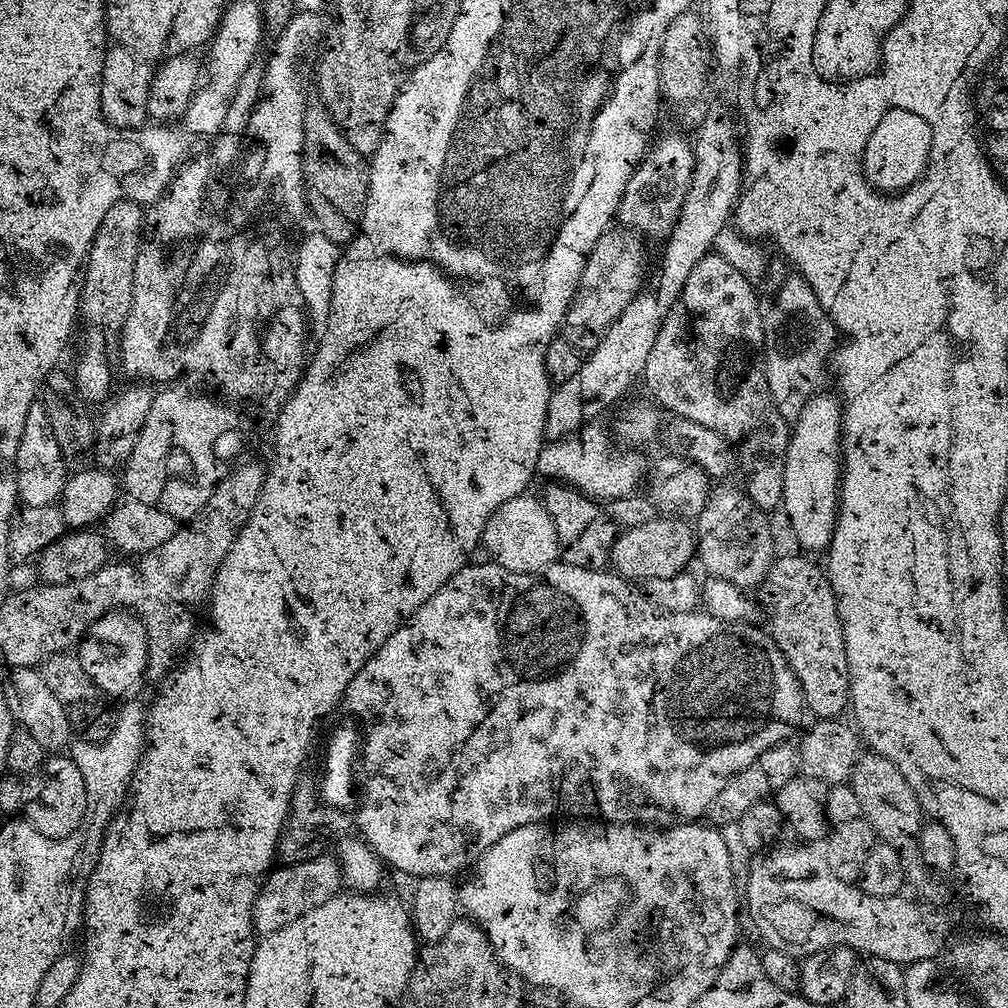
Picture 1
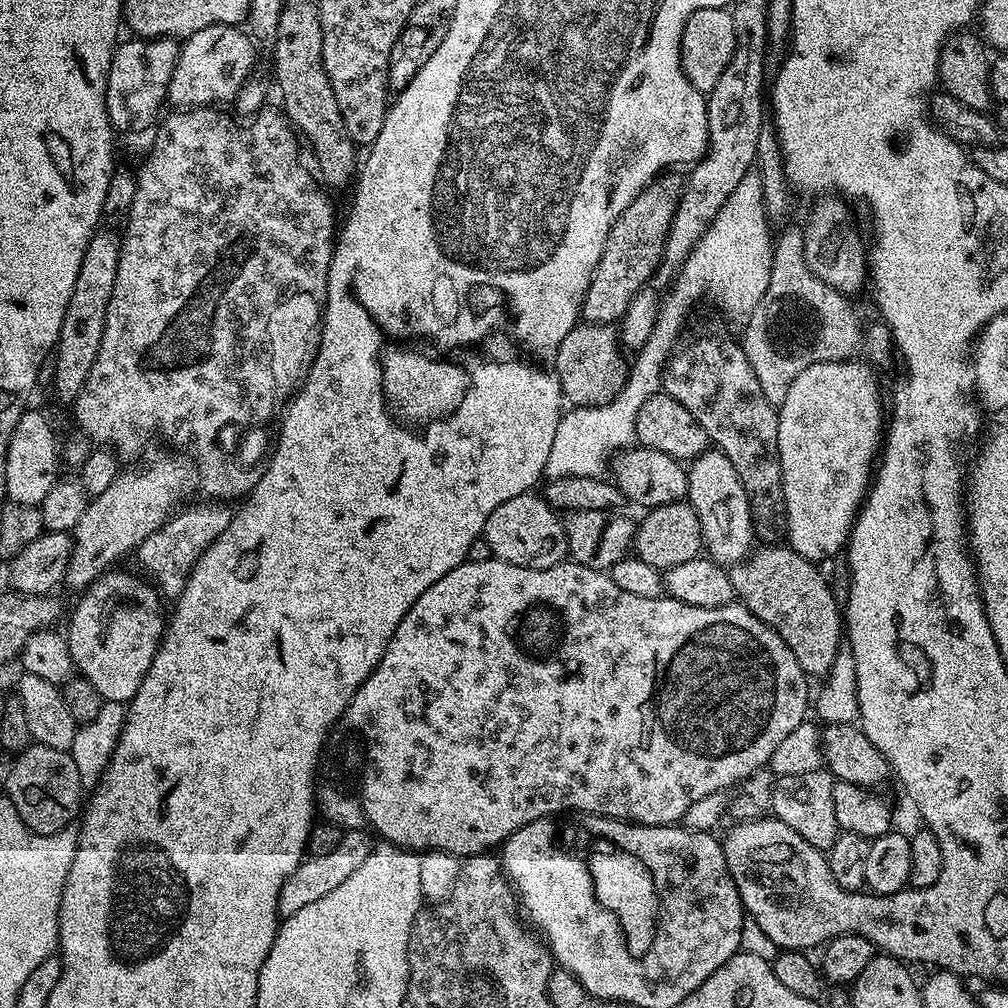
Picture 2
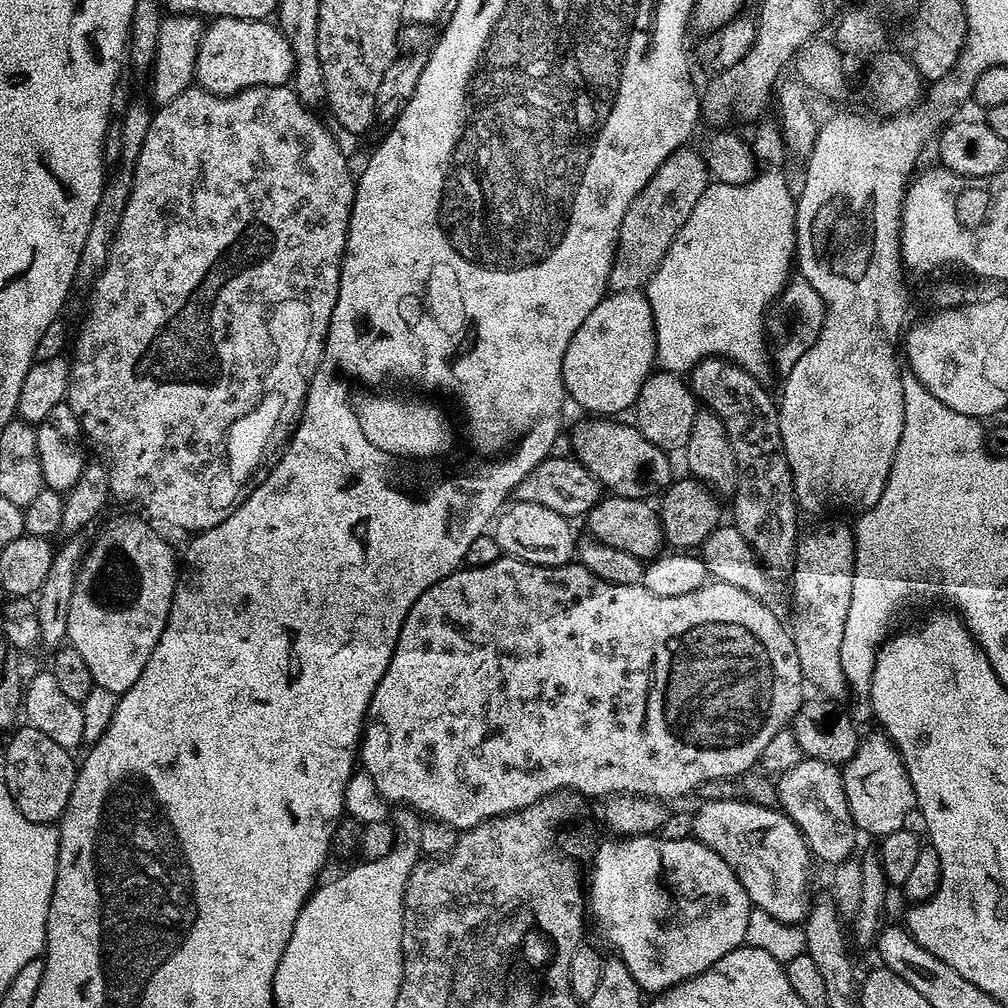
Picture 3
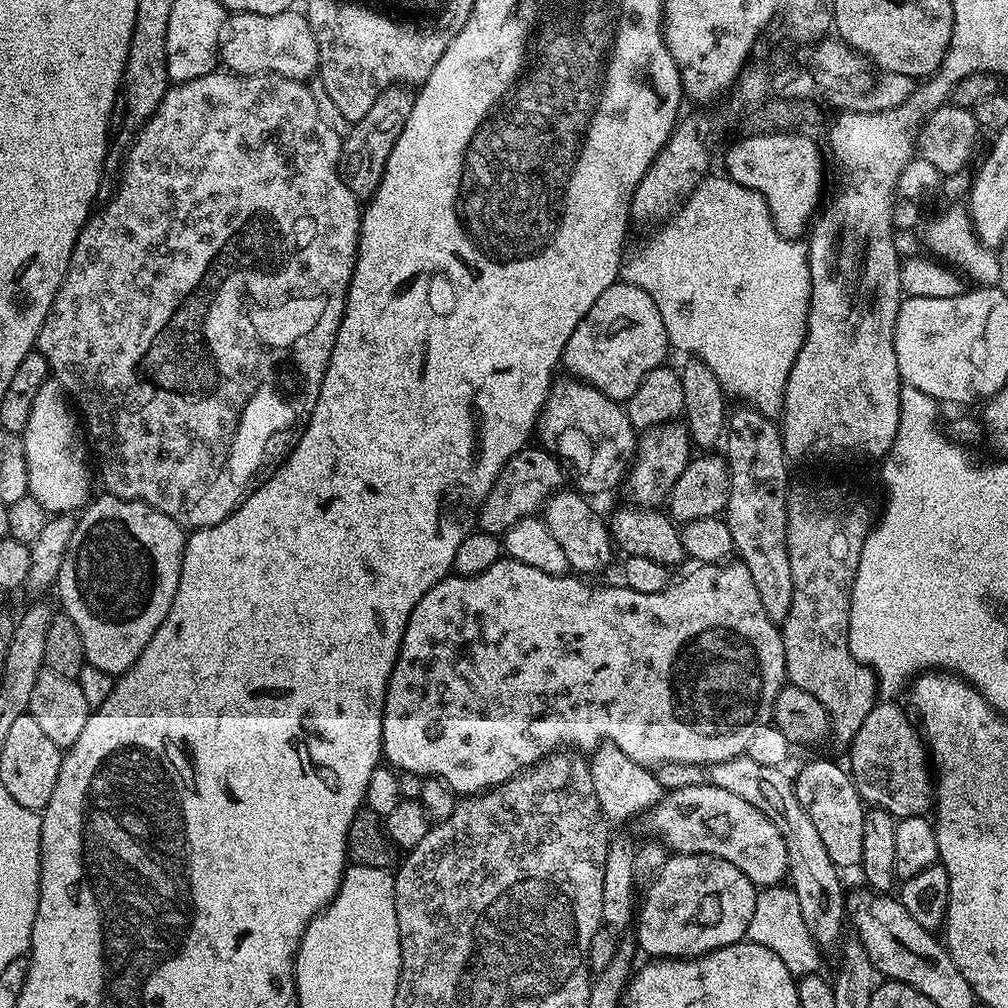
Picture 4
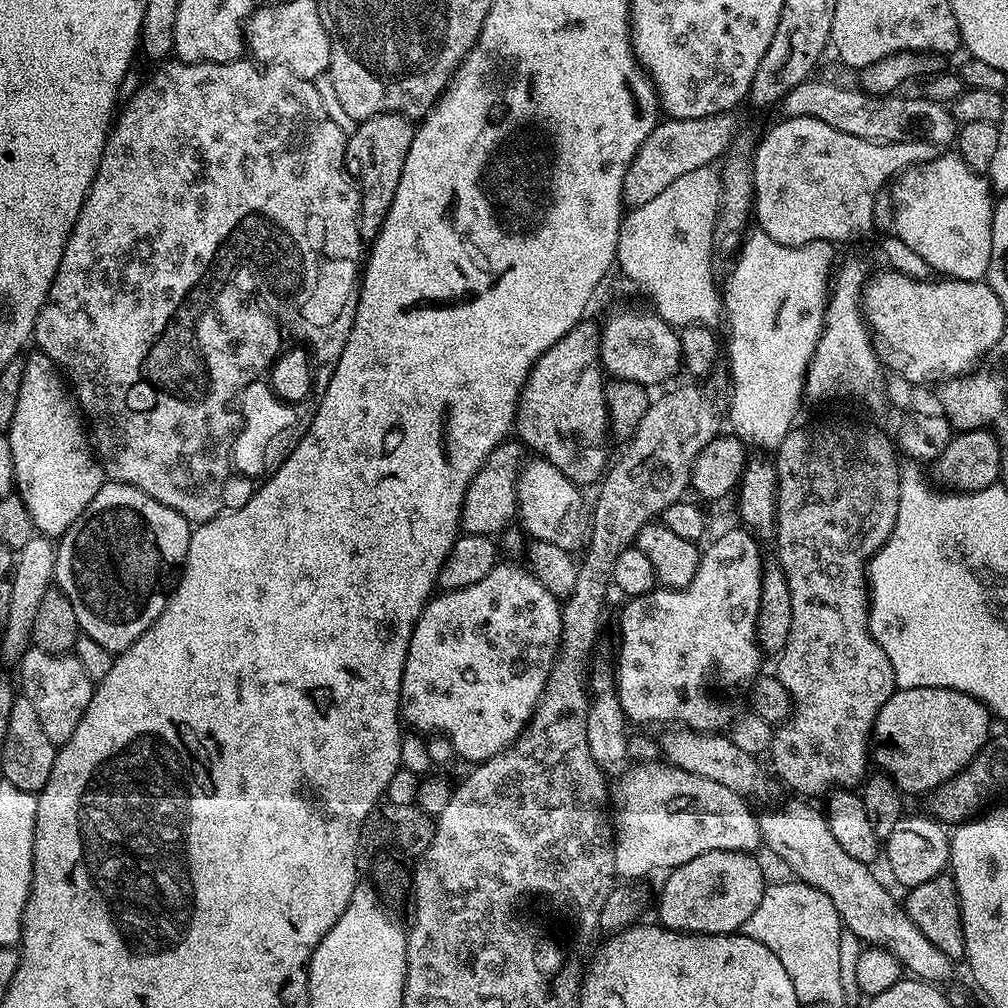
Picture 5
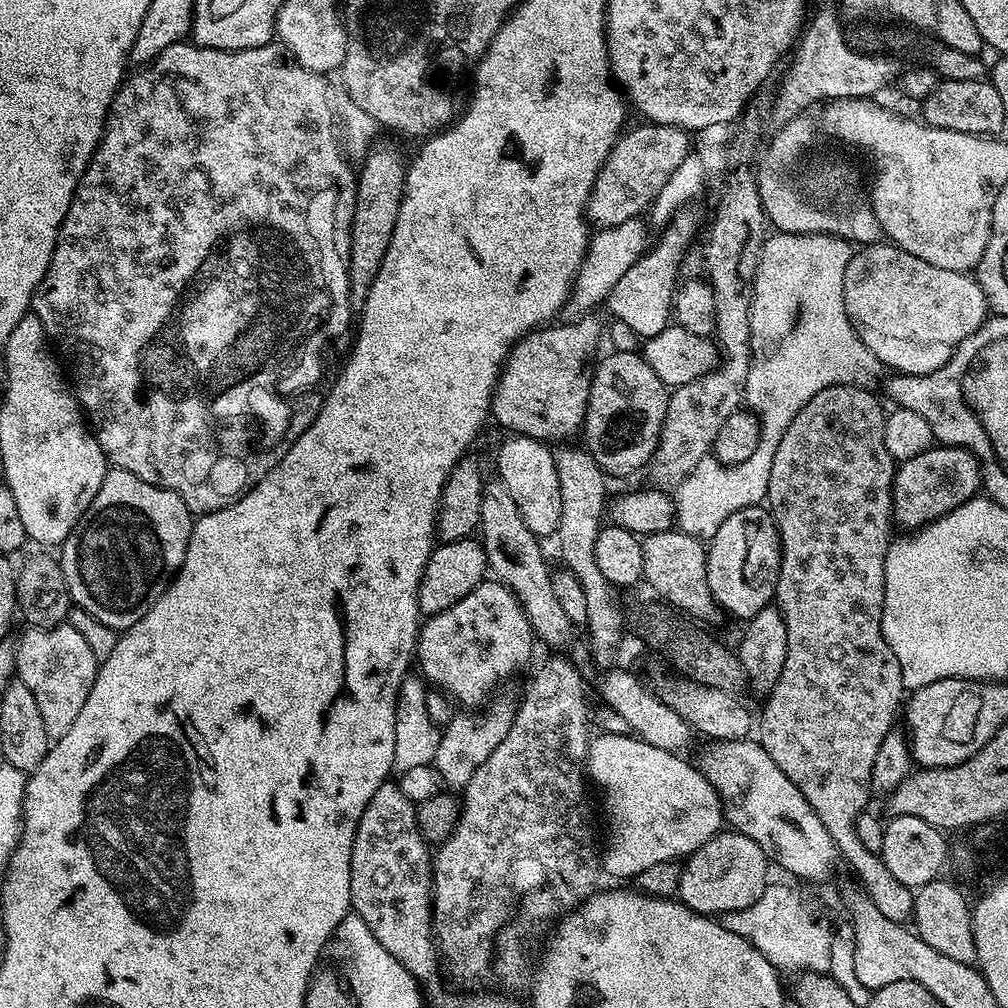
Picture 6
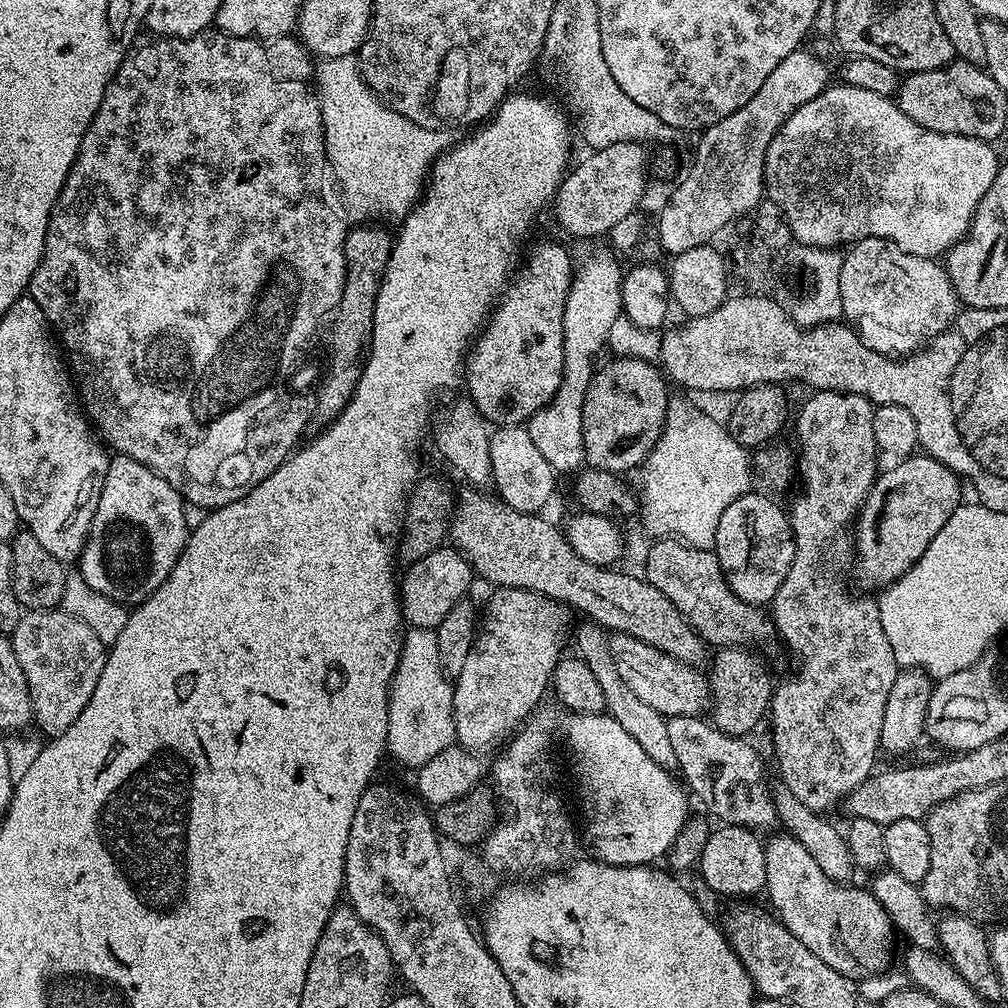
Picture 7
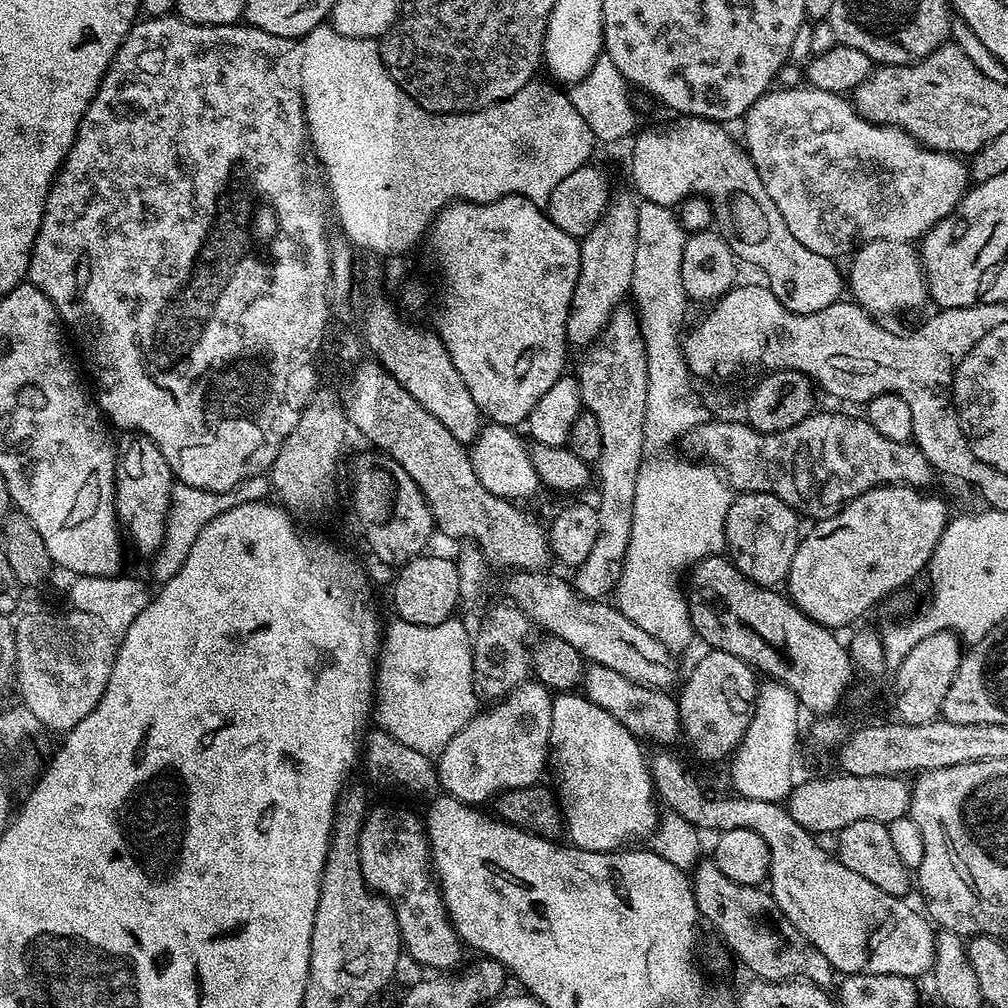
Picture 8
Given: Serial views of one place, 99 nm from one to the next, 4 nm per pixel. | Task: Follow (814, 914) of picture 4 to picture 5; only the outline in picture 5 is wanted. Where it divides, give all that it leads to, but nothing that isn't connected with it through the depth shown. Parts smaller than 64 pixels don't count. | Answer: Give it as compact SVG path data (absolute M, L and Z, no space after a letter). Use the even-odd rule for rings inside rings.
M672 726L658 736L658 743L663 759L676 768L686 770L690 774L698 774L702 778L710 778L710 782L718 782L726 786L726 790L734 790L734 794L755 802L759 796L768 796L772 792L773 777L769 769L759 763L757 757L746 754L742 746L732 741L731 735L714 732L694 732L683 726Z

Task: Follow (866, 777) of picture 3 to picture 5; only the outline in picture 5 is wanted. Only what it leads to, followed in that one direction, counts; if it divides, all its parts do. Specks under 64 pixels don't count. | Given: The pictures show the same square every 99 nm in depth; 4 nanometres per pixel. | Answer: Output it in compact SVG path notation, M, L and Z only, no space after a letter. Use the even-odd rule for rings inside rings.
M897 688L896 691L892 693L892 697L880 707L876 715L876 721L872 727L870 737L872 743L870 756L874 761L875 767L877 764L877 766L880 767L877 769L879 769L881 773L887 774L887 776L894 781L896 787L900 789L901 793L907 794L909 797L911 797L910 795L920 796L923 792L924 795L931 794L938 786L945 784L950 778L954 778L963 768L967 768L968 765L980 755L981 748L989 743L990 735L988 736L988 731L991 730L992 723L994 723L994 717L985 704L983 704L981 700L975 700L970 694L966 694L965 692L950 690L949 688Z

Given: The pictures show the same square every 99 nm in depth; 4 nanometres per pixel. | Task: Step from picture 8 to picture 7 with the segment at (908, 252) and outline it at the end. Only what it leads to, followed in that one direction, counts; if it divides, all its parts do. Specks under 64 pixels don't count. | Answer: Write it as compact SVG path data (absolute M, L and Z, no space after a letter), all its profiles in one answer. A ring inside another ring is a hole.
M880 238L856 241L843 257L839 274L841 315L872 350L903 358L919 351L954 321L959 297L947 269L933 257L907 254L896 243Z

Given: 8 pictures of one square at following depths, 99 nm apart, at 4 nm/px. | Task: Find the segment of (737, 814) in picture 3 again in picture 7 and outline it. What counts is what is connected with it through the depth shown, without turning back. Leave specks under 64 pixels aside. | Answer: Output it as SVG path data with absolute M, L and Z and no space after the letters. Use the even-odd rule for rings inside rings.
M575 713L568 716L568 748L572 751L572 764L576 767L576 792L580 795L580 812L584 815L584 832L582 828L582 840L588 843L588 848L593 857L603 862L603 864L613 864L614 866L638 866L646 864L649 866L657 863L656 859L667 857L671 850L675 839L678 838L679 831L688 820L690 815L690 807L688 808L689 793L686 791L685 785L664 765L654 762L654 758L650 758L650 754L646 754L646 750L642 750L642 746L638 746L638 742L634 742L634 738L630 738L630 734L626 734L626 730L622 730L622 726L614 717L600 713Z

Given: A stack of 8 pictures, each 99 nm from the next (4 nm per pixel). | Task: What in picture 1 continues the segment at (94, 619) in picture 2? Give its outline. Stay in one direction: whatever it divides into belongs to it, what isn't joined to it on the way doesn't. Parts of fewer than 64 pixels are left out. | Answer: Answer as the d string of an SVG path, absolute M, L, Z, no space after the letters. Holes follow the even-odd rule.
M117 610L98 618L86 631L78 644L82 670L90 674L101 693L127 697L140 683L145 683L144 668L148 665L148 639L141 620L128 610Z

